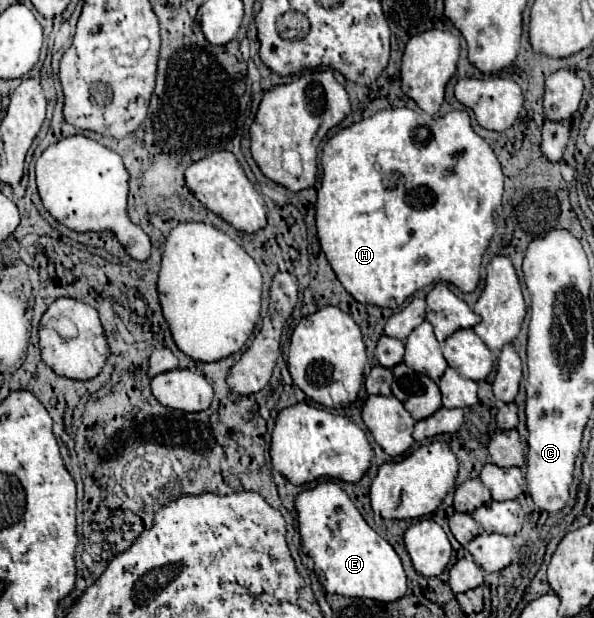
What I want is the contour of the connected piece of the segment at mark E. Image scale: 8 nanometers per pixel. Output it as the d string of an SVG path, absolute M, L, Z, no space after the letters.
M322 482L312 490L302 492L296 498L296 510L298 510L298 528L302 536L302 544L308 550L308 556L314 560L314 570L322 572L324 576L324 588L332 594L342 594L350 598L370 598L378 602L394 602L406 594L406 572L402 568L402 562L394 548L376 534L354 502L348 498L348 494L334 482Z

